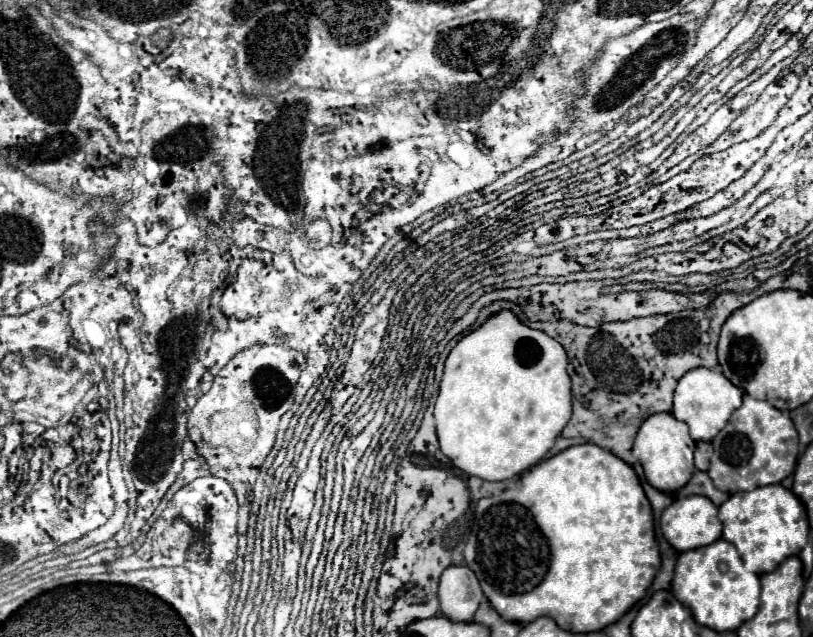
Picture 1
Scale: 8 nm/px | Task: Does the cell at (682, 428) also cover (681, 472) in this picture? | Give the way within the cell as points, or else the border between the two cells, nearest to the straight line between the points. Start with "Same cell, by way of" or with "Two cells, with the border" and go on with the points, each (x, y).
Same cell, by way of (679, 462)

